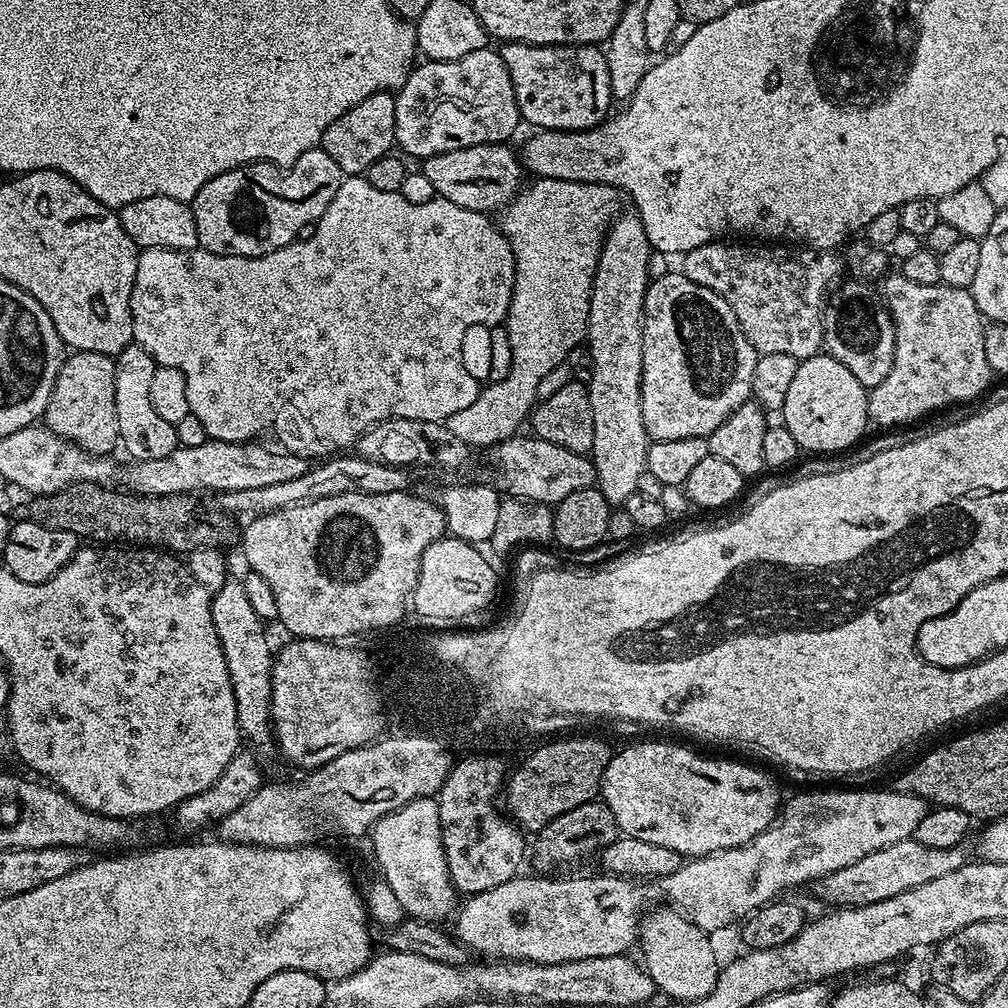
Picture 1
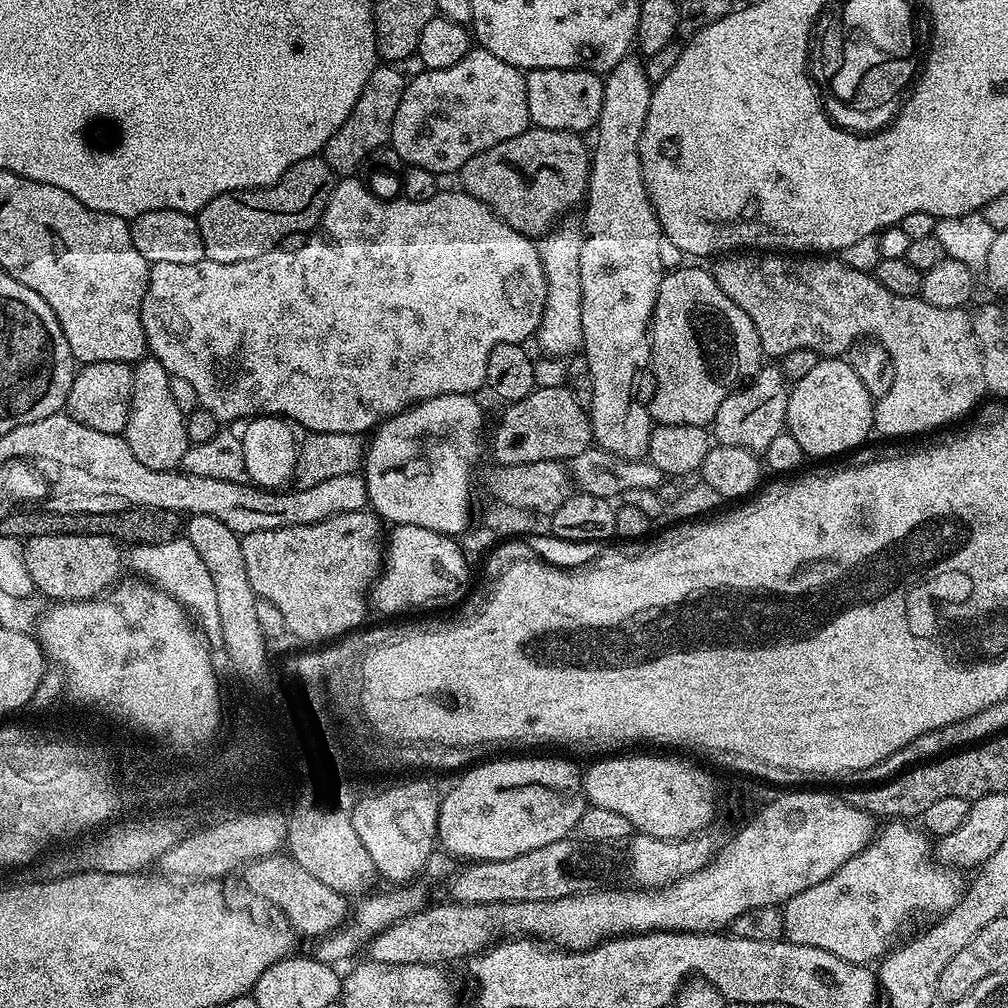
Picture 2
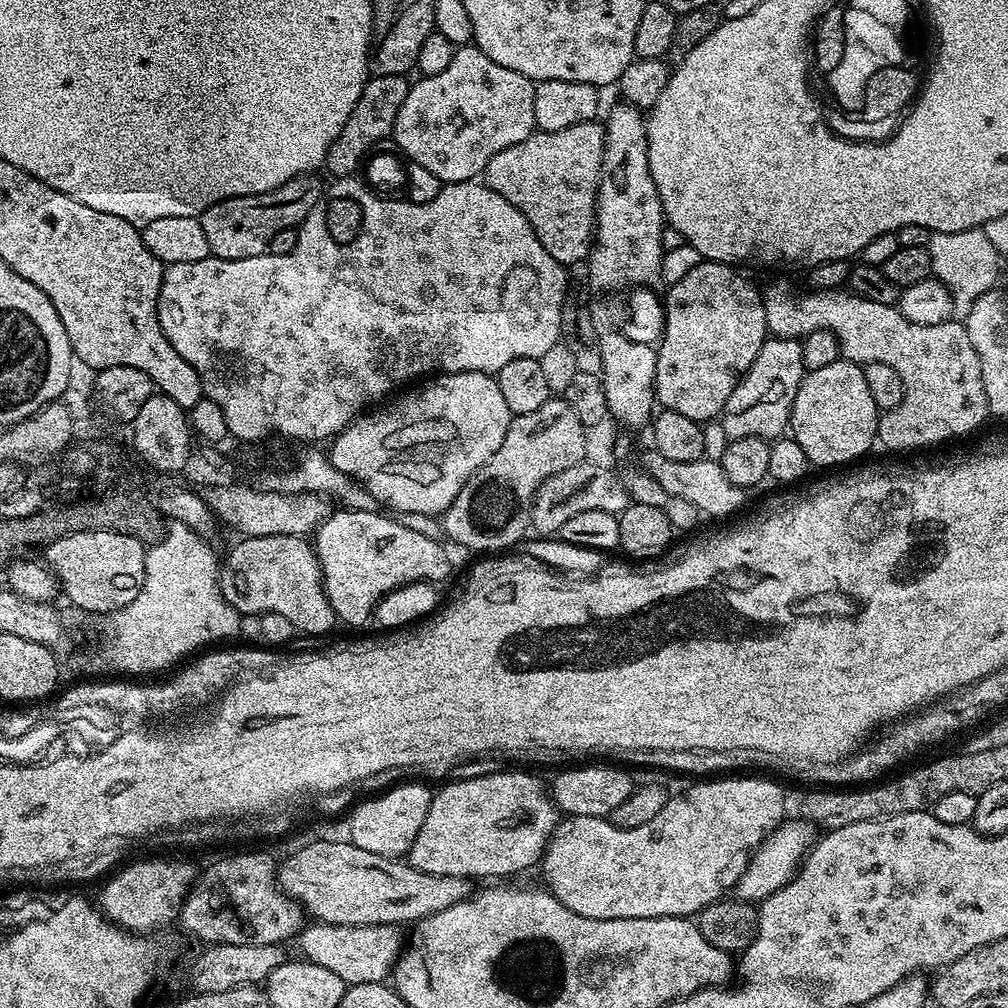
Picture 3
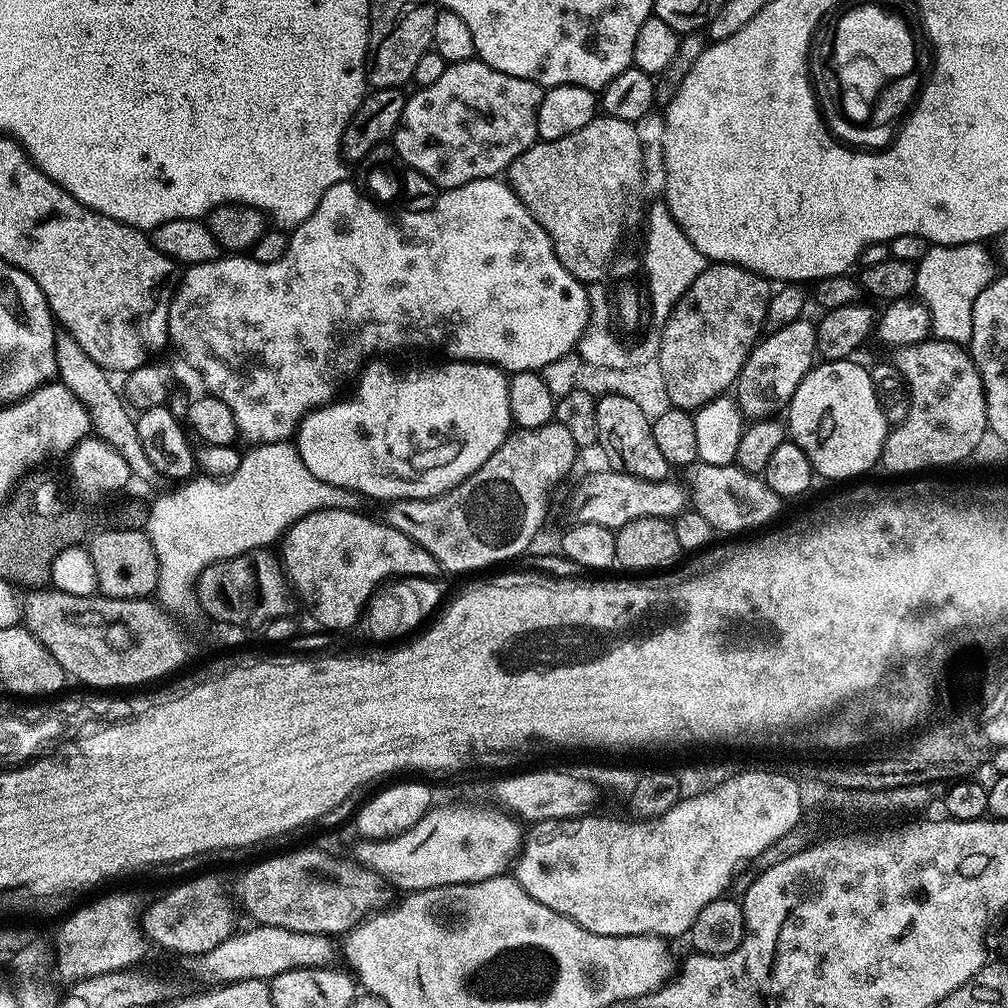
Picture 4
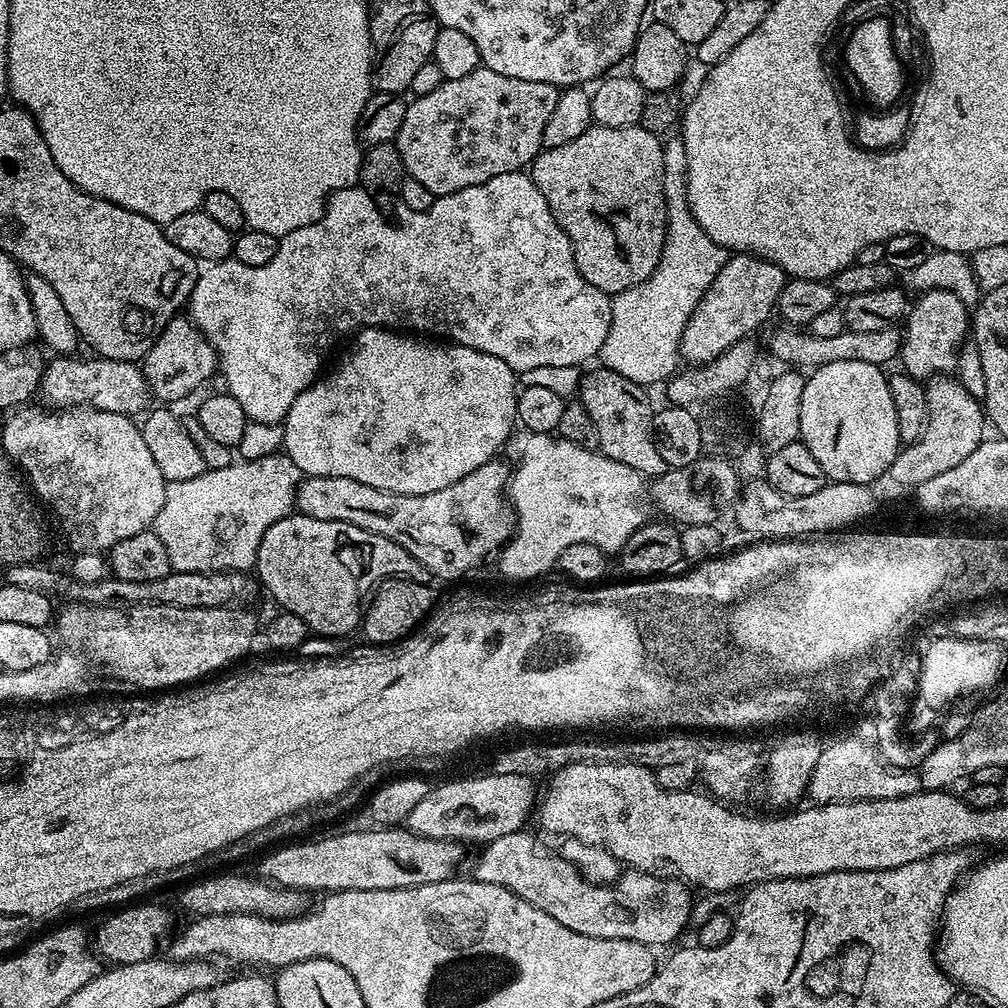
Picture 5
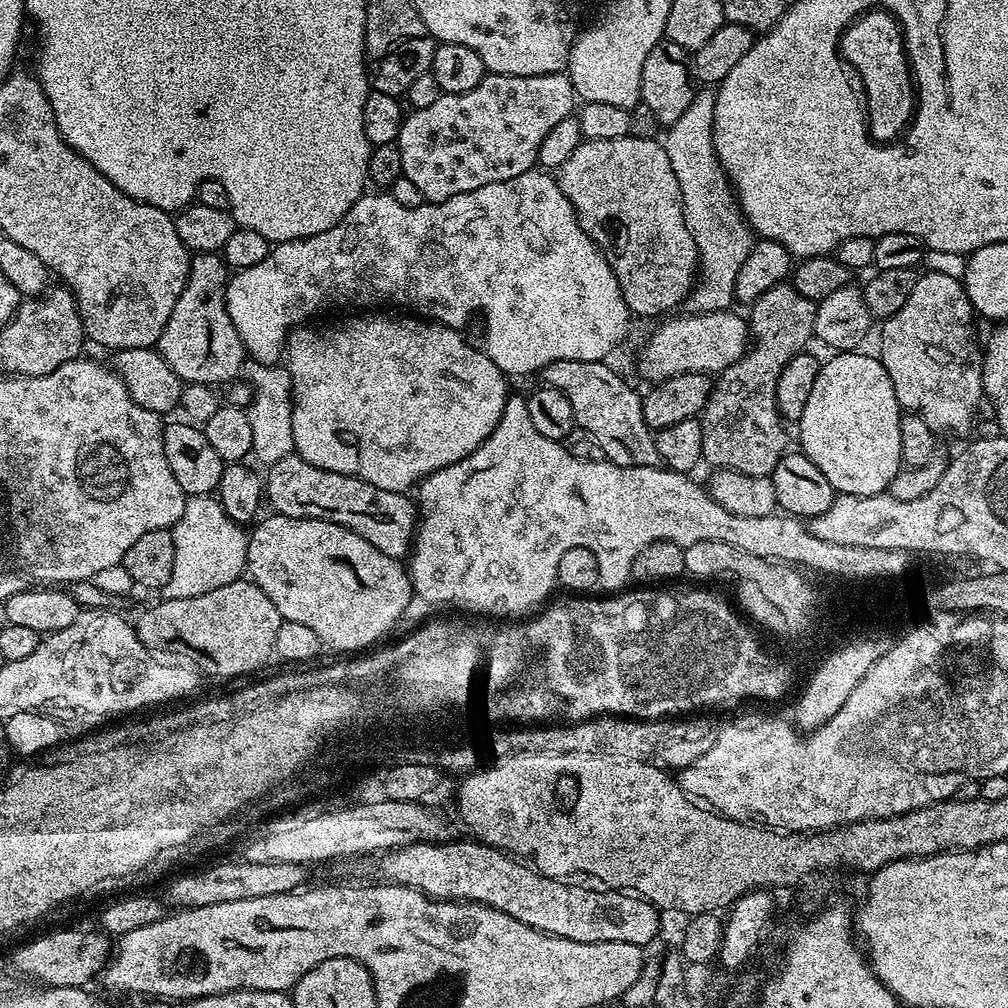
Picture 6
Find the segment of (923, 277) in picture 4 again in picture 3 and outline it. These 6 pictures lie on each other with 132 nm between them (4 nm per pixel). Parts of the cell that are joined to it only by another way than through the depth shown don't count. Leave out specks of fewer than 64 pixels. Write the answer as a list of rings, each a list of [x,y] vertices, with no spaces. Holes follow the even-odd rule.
[[[983,228],[931,233],[927,250],[932,263],[932,276],[941,280],[946,290],[950,290],[957,317],[967,317],[972,303],[997,287],[996,279],[1000,276],[1002,256],[990,243],[990,238],[986,238]]]

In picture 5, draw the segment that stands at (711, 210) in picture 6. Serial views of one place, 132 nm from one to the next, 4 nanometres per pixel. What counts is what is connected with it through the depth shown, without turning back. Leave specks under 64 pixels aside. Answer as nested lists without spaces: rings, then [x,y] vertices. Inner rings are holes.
[[[678,138],[668,139],[663,141],[662,190],[666,202],[668,233],[662,258],[654,274],[650,274],[646,282],[630,290],[617,292],[611,297],[612,321],[598,357],[603,367],[614,370],[622,374],[622,378],[630,378],[630,382],[641,386],[663,385],[676,375],[682,360],[680,339],[686,330],[686,322],[690,322],[694,306],[698,306],[702,294],[710,290],[710,282],[718,278],[718,270],[722,270],[729,257],[726,249],[714,242],[710,234],[706,234],[706,230],[702,230],[702,226],[698,226],[698,222],[692,217],[686,198],[688,171],[684,143]]]

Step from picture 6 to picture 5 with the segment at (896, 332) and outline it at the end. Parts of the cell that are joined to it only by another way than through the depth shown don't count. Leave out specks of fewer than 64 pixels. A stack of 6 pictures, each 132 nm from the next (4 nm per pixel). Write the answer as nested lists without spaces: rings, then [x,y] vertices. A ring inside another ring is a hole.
[[[930,290],[915,297],[902,324],[902,339],[898,357],[903,371],[917,378],[948,374],[956,367],[956,356],[970,332],[970,308],[950,290]]]

